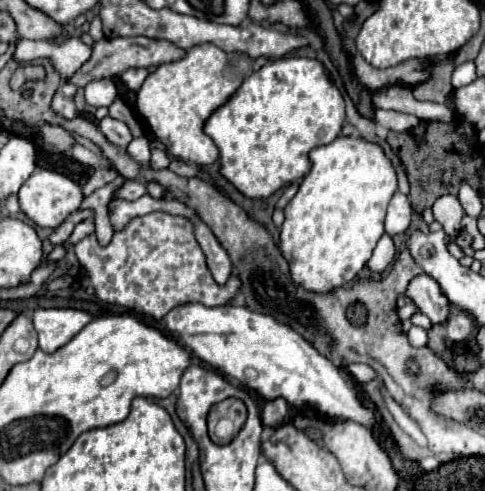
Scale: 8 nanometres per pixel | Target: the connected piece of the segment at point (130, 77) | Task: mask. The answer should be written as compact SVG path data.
M127 70L127 72L123 72L121 74L121 80L127 84L127 88L131 88L131 90L139 90L141 88L141 84L143 84L143 80L147 78L147 70Z

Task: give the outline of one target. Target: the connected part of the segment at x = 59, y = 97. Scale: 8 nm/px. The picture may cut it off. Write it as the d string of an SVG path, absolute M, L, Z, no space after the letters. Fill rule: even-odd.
M57 92L53 98L53 110L57 114L61 114L63 118L75 118L77 116L77 108L75 108L73 98L65 98L61 92Z

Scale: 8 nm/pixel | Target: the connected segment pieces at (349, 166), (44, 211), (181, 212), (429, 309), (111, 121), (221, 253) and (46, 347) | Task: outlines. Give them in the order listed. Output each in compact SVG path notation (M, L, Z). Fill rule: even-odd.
M339 136L331 144L313 148L309 152L311 170L303 178L297 194L285 208L285 222L281 226L281 252L289 262L291 278L307 290L327 294L359 274L371 258L377 240L383 236L385 208L397 190L397 170L385 156L385 150L361 136Z
M37 168L31 178L27 178L27 182L19 188L19 206L21 212L33 220L37 226L43 228L57 228L69 214L77 212L81 202L83 202L83 192L79 188L79 184L75 184L71 178L47 170L47 168Z
M149 194L141 196L139 200L127 202L125 198L115 198L109 202L109 218L113 224L113 230L123 230L127 226L127 222L131 222L137 216L155 212L155 210L163 210L167 214L177 214L177 216L197 216L191 208L167 198L167 200L155 200Z
M421 274L413 278L407 286L407 296L419 306L419 310L433 322L443 324L449 318L449 300L439 290L439 284L429 278L427 274Z
M105 116L103 120L99 120L99 130L113 142L113 144L117 144L117 146L121 146L121 148L125 148L129 142L131 142L131 132L129 132L129 128L127 128L127 124L125 122L119 122L119 120L115 120L115 118L111 118L111 116Z
M189 218L193 230L195 230L195 238L197 242L201 244L205 256L207 256L207 266L213 274L213 278L223 284L227 282L227 278L231 276L233 272L233 266L231 266L231 260L229 260L229 254L223 250L223 246L217 242L215 234L211 234L211 230L207 228L207 224L199 218Z
M39 308L31 314L31 318L39 336L39 348L47 354L65 346L91 322L87 312L73 308Z

